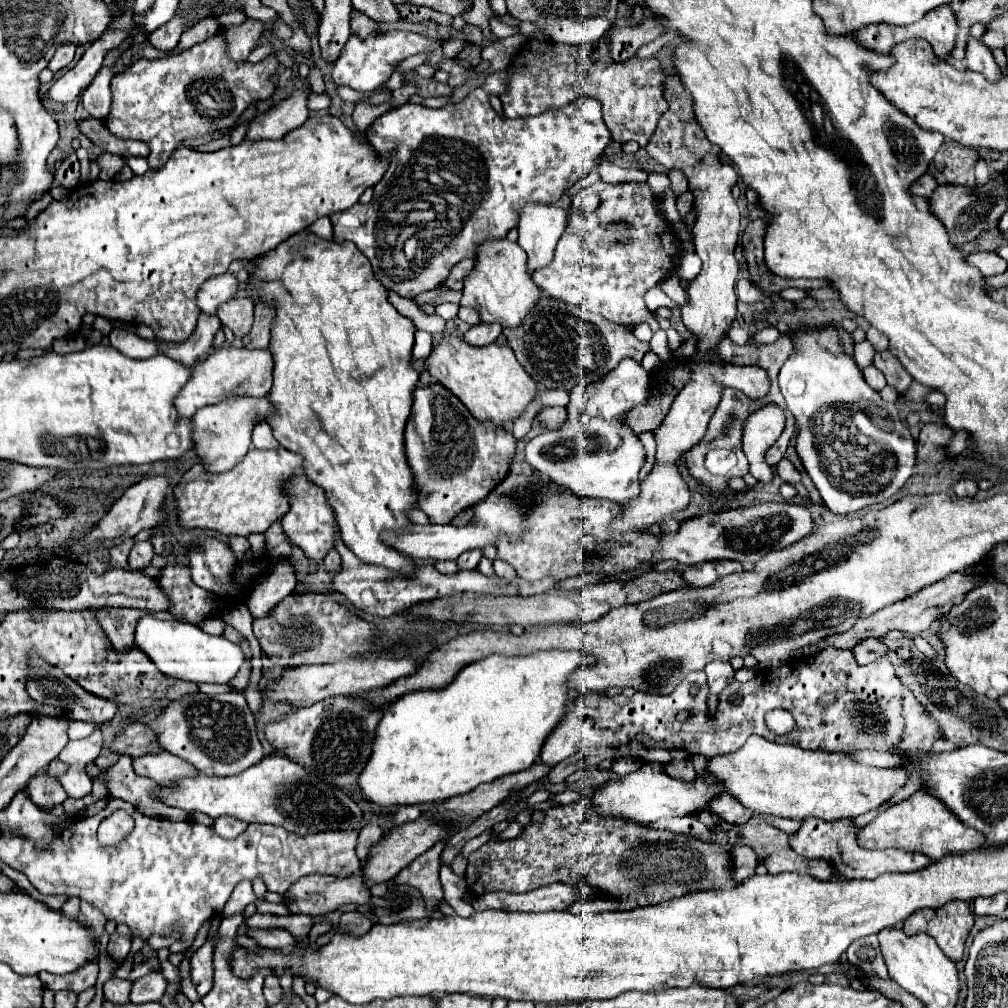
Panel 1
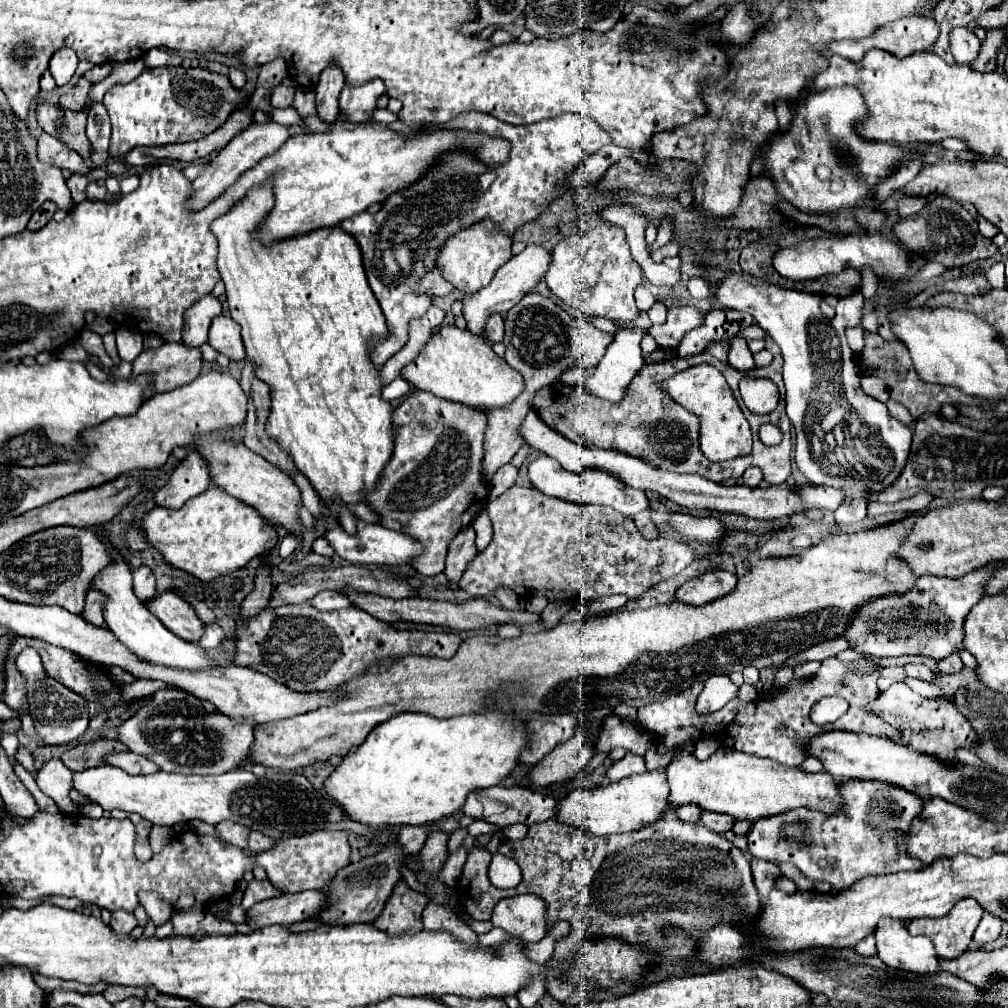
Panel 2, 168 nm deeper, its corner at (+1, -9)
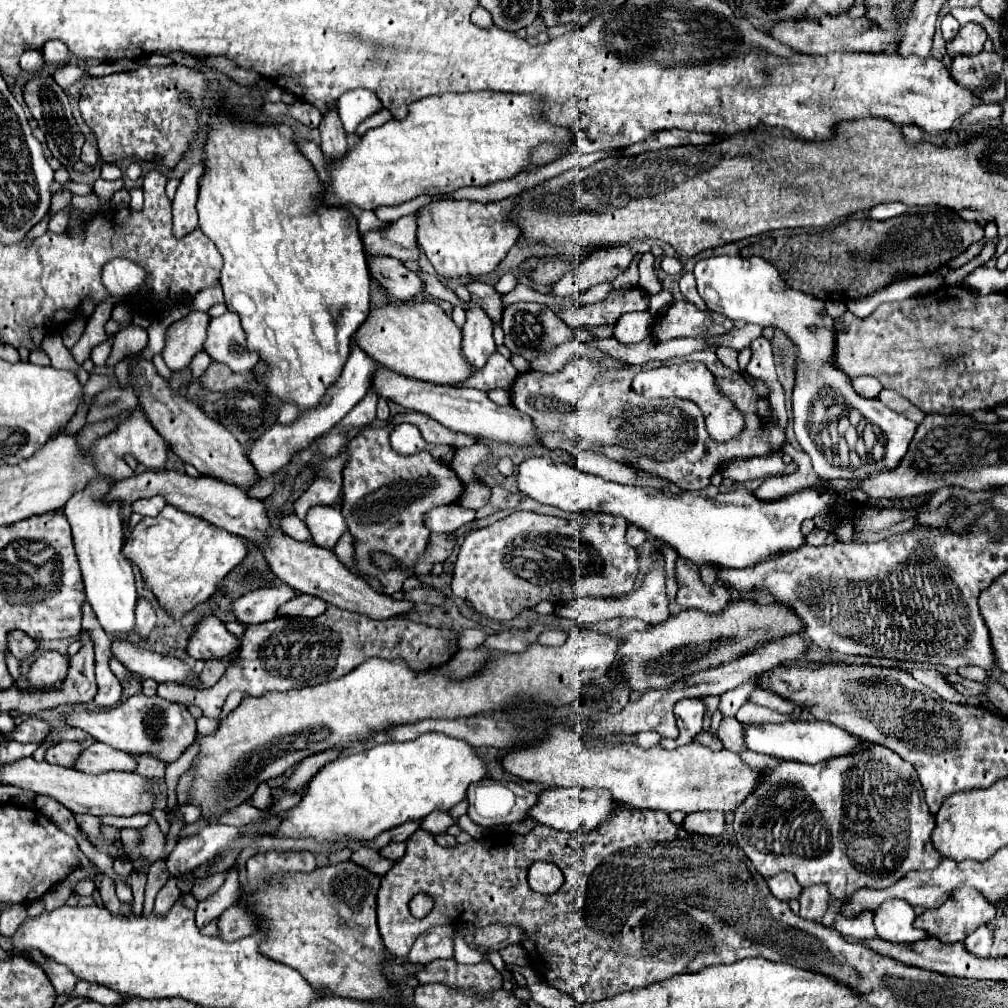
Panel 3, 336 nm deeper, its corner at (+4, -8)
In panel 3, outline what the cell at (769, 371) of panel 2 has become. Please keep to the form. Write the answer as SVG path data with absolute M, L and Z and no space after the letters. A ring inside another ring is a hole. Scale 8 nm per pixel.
M713 348L695 352L683 360L653 360L641 366L623 366L619 370L601 372L599 368L589 364L585 356L577 356L557 374L541 374L533 370L517 376L517 380L513 382L513 406L533 418L537 432L547 448L567 450L567 446L551 444L565 444L567 440L571 440L583 450L603 452L613 460L659 474L661 478L677 484L683 490L707 488L711 476L731 460L747 460L783 450L783 446L787 444L785 428L781 428L771 414L771 390L763 380L753 378L753 382L747 382L743 374L727 370L719 362ZM683 360L701 360L705 362L705 366L717 368L719 388L727 390L727 396L735 402L735 406L747 420L747 428L743 430L741 438L731 440L729 444L713 444L713 440L705 432L703 414L693 402L677 398L647 400L633 392L631 382L637 372L671 366Z

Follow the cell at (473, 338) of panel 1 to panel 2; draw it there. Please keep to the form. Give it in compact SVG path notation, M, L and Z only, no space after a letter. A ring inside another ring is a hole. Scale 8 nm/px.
M492 313L490 315L490 319L486 323L486 333L484 335L488 337L490 343L502 341L502 337L504 337L504 321L502 321L500 313Z

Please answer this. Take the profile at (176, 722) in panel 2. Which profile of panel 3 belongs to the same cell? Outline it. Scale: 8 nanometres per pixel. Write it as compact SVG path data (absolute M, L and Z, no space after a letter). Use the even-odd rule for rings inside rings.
M133 696L139 698L139 708L131 712L131 698L111 710L83 710L67 718L69 726L89 732L95 740L109 744L129 754L151 754L153 758L169 764L177 760L195 742L195 718L183 704L163 700L161 696Z

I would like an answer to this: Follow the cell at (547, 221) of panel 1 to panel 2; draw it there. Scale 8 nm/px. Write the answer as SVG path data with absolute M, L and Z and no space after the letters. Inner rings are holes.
M530 245L520 255L512 257L508 263L504 263L496 271L490 285L486 285L484 289L480 289L474 295L464 295L464 299L462 299L462 303L464 303L462 315L464 315L466 323L468 323L468 329L472 333L484 337L484 325L486 325L486 319L490 317L490 313L502 313L502 315L508 313L510 307L518 305L518 301L526 293L530 293L530 289L536 287L536 283L546 275L548 267L550 267L550 255L544 251L542 245Z

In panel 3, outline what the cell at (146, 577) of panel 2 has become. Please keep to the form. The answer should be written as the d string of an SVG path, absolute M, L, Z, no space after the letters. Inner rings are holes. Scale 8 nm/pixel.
M141 598L137 600L137 630L141 636L149 636L149 632L153 630L155 626L155 610L151 606L149 600Z

